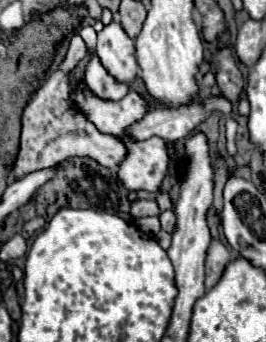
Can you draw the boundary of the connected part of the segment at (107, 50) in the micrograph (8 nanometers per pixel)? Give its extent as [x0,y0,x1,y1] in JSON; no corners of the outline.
[96,23,140,85]

